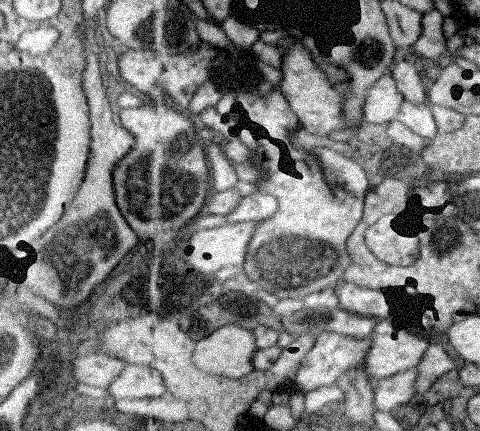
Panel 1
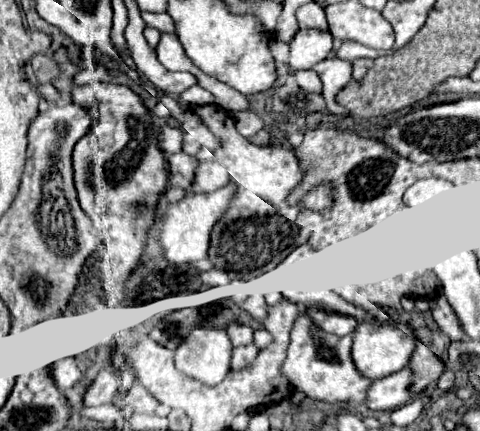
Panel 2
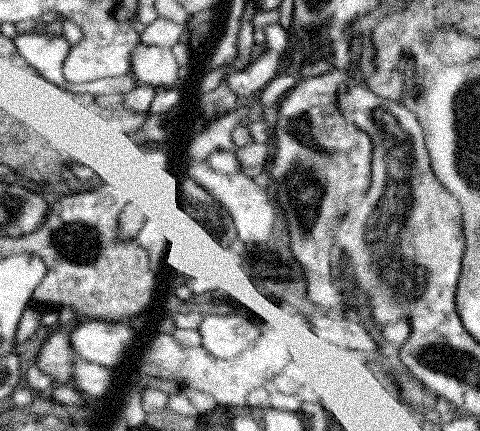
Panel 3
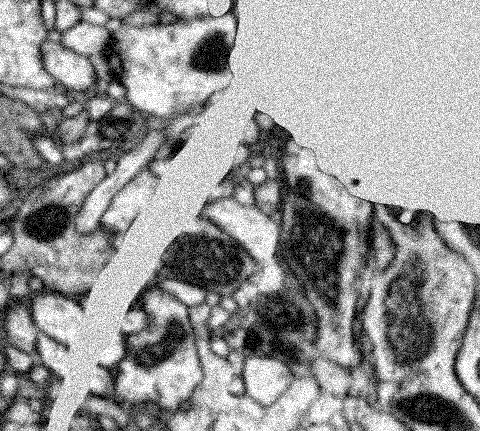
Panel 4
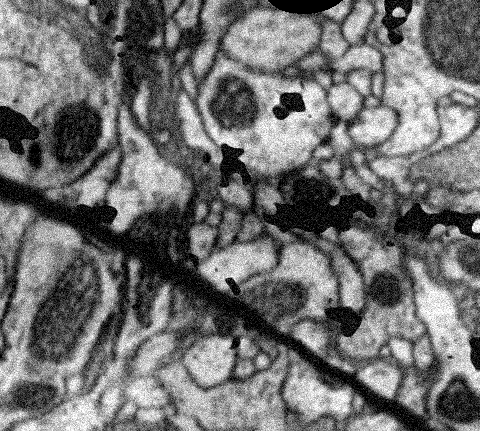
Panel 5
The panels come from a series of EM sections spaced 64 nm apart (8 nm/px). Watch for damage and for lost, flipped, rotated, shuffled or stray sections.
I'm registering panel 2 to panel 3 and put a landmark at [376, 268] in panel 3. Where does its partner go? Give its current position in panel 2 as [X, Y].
[72, 281]

